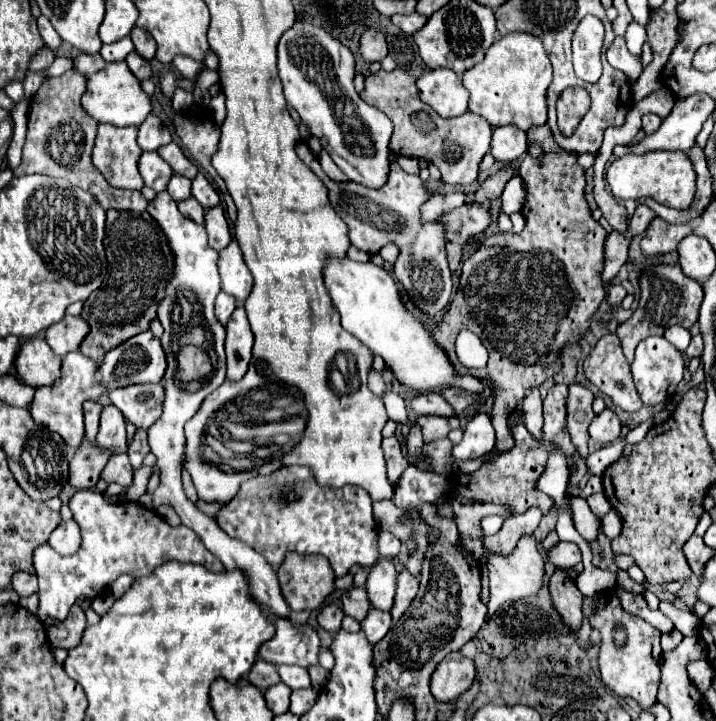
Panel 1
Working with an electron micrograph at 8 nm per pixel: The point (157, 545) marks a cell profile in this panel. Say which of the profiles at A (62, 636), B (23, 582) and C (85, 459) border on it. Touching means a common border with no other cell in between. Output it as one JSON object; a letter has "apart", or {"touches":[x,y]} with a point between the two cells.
{"A":{"touches":[67,614]},"B":{"touches":[37,582]},"C":{"touches":[84,489]}}

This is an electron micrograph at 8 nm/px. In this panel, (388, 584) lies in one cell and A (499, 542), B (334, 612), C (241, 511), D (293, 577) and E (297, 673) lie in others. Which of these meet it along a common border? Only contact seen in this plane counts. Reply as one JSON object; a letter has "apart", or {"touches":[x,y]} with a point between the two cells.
{"A":"apart","B":"apart","C":{"touches":[374,563]},"D":"apart","E":"apart"}

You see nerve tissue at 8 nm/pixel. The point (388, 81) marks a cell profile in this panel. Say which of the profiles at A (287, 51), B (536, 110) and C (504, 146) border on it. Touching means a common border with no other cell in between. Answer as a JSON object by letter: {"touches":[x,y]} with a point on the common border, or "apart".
{"A":{"touches":[384,114]},"B":{"touches":[482,116]},"C":{"touches":[490,139]}}

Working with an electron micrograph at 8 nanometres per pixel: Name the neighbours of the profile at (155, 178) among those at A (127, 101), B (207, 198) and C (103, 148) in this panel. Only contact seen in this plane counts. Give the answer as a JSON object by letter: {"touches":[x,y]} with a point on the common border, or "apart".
{"A":"apart","B":"apart","C":{"touches":[139,170]}}

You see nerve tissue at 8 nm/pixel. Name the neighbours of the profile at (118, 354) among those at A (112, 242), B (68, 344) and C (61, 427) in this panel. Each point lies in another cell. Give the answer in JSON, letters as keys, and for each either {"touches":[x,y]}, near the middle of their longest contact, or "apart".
{"A":{"touches":[122,343]},"B":"apart","C":{"touches":[101,378]}}

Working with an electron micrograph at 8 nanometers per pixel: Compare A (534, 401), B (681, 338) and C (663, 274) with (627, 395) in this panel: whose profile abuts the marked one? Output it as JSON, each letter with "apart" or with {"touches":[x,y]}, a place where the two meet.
{"A":"apart","B":"apart","C":{"touches":[621,348]}}

